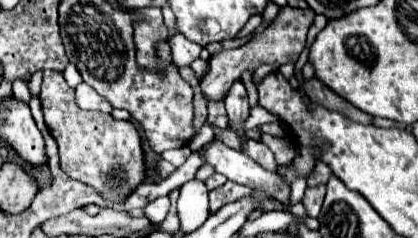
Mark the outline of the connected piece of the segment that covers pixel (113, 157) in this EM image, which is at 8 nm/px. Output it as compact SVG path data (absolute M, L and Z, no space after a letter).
M45 70L41 84L41 106L45 124L59 144L61 170L83 184L93 186L103 194L103 198L127 196L145 178L143 150L137 128L127 120L115 120L111 114L85 112L75 104L73 88L65 82L63 74L55 70Z

